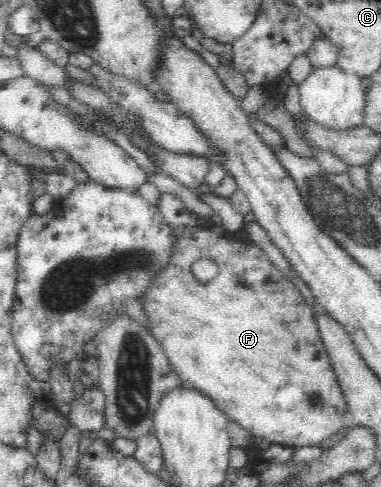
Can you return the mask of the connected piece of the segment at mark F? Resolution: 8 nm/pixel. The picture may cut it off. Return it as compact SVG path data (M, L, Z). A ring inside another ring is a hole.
M193 223L192 225L170 225L170 238L172 238L172 243L170 244L170 253L168 254L167 266L163 266L161 270L157 270L155 274L153 274L153 278L151 278L151 282L148 282L148 285L144 288L143 292L138 296L137 300L141 303L141 308L143 308L143 314L145 314L145 318L147 318L147 326L149 326L150 335L158 342L158 346L162 350L162 354L166 356L166 360L169 363L169 366L172 368L172 371L183 381L183 384L186 388L191 388L193 390L199 391L201 394L207 396L209 399L213 401L215 407L225 415L225 418L229 421L235 421L239 426L246 428L251 431L253 436L258 436L261 438L266 438L270 440L272 443L285 445L287 447L296 447L296 446L320 446L323 440L327 440L331 438L331 436L340 432L346 424L348 424L348 416L347 416L347 408L346 402L343 396L343 391L340 389L340 383L337 380L335 371L333 370L329 353L327 353L327 349L325 345L323 345L323 337L321 337L321 333L319 333L319 323L317 323L317 317L315 317L315 311L313 311L313 306L307 304L307 302L303 299L301 292L294 285L293 282L287 280L285 274L281 272L281 270L269 259L269 255L259 247L256 243L249 241L249 239L241 239L235 235L235 232L225 230L222 226L215 226L215 223L207 223L205 226L199 226L199 223ZM199 258L211 258L215 261L215 264L219 267L219 271L217 275L211 282L201 283L197 278L195 278L195 274L193 274L193 264L199 260Z

